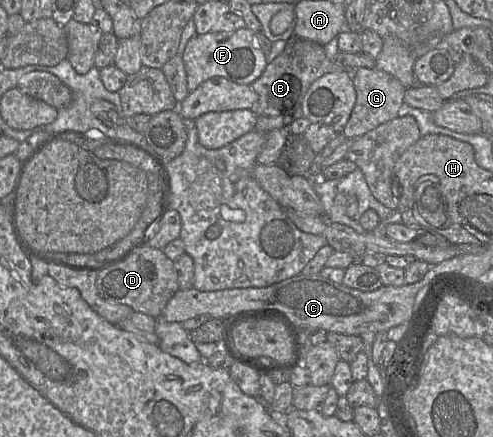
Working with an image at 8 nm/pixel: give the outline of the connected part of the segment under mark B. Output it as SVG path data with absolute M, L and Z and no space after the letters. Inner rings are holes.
M297 37L286 42L284 50L251 83L257 101L250 109L256 116L292 116L301 107L303 98L312 83L326 73L346 70L327 58L322 45Z

